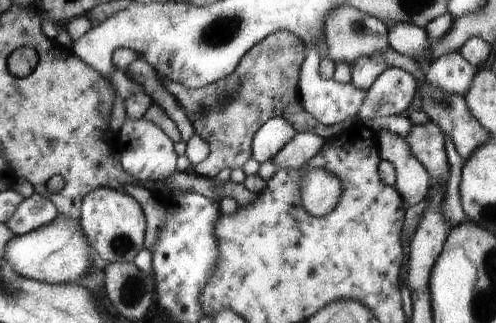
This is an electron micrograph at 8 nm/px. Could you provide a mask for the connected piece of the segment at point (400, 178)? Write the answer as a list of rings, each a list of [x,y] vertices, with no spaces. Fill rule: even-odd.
[[[387,130],[378,131],[379,134],[379,156],[389,161],[395,169],[395,190],[400,194],[406,208],[414,207],[414,204],[425,200],[431,190],[431,179],[422,164],[411,154],[407,141],[399,135]]]

